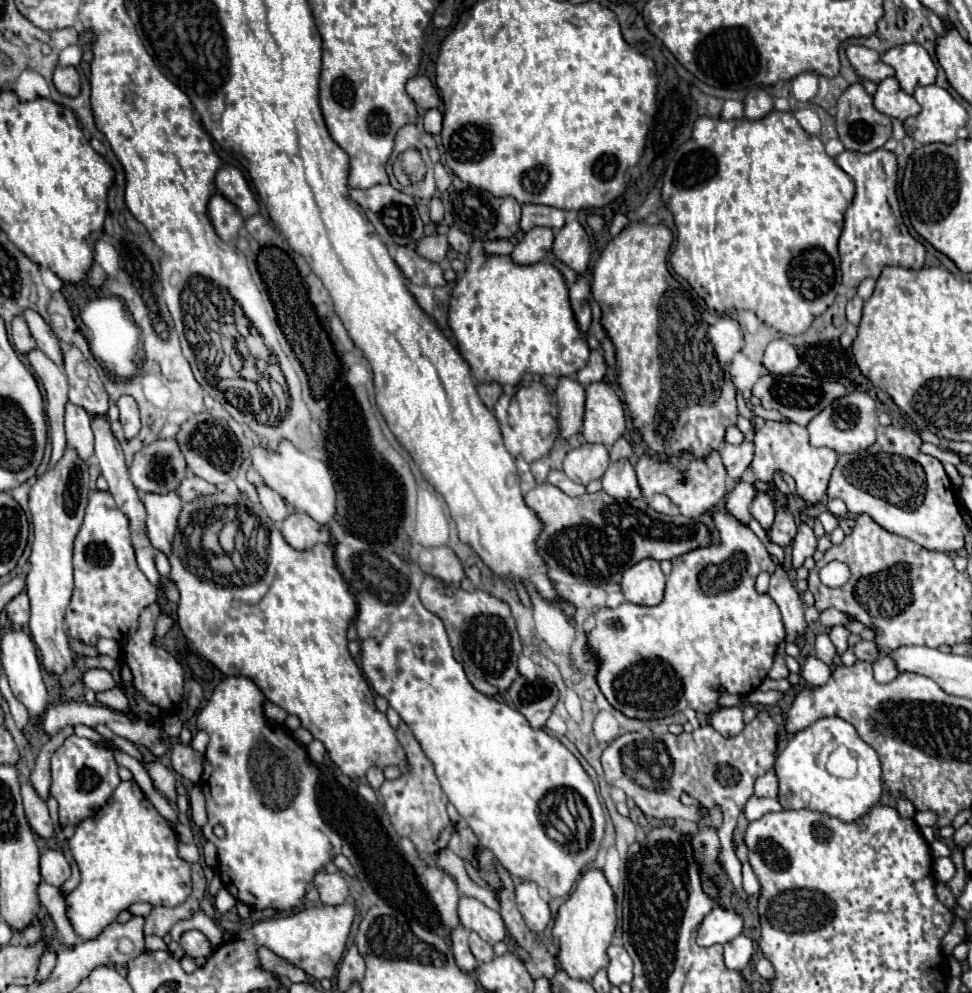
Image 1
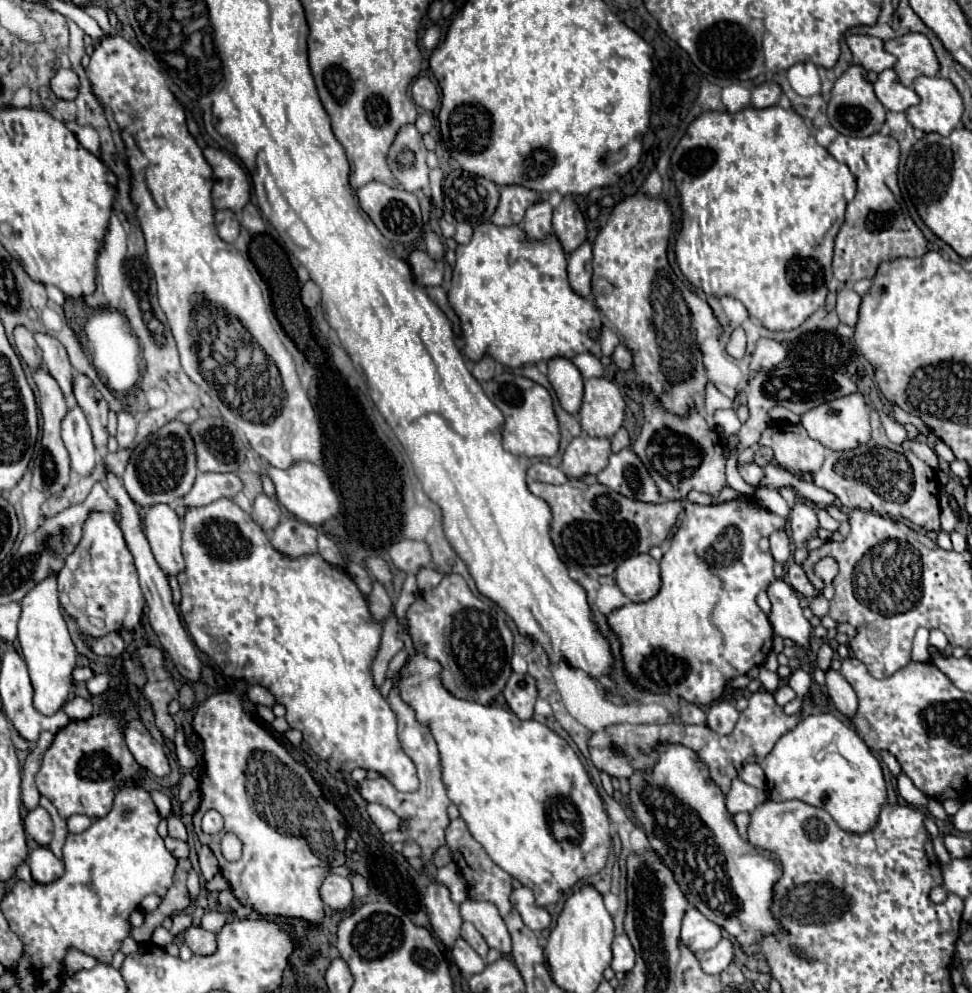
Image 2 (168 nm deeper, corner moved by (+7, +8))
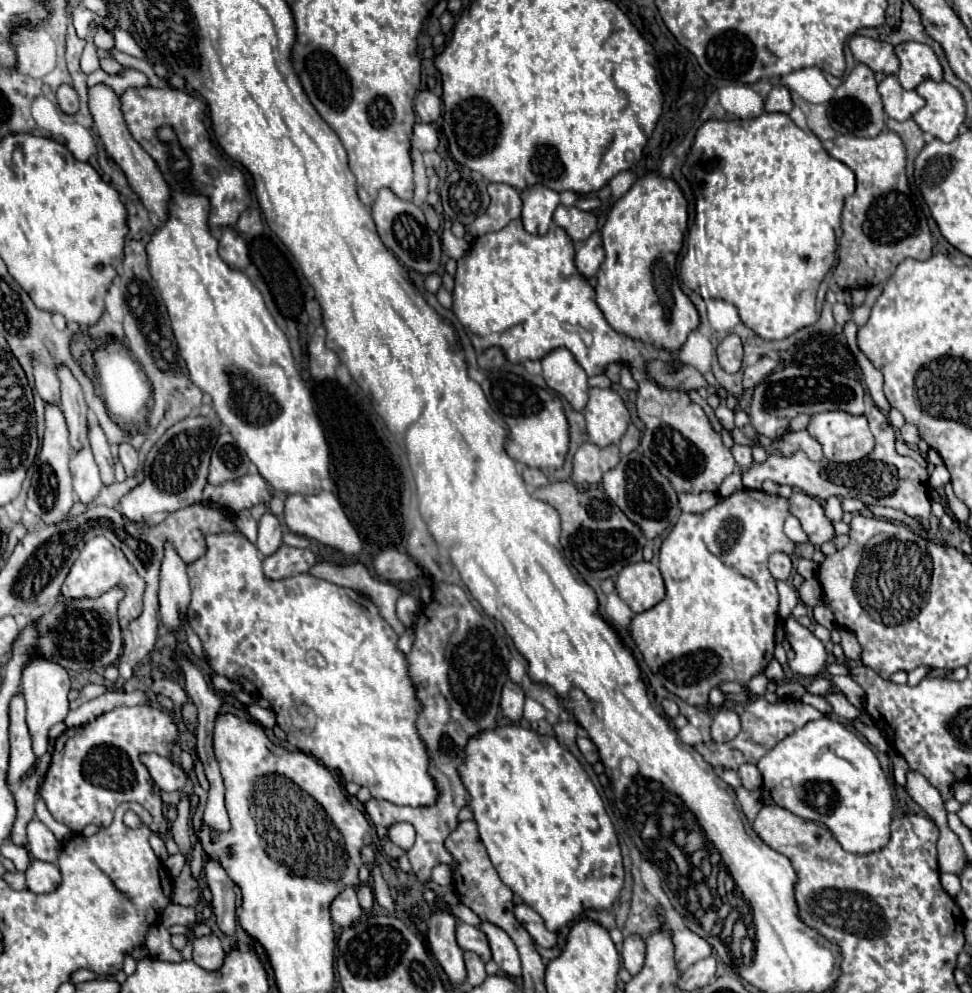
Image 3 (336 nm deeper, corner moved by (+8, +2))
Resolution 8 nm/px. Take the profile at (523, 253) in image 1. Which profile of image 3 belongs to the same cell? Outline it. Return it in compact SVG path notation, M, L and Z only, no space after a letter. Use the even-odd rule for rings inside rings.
M532 185L520 191L522 223L528 233L544 235L550 227L552 213L560 203L560 195L544 185Z

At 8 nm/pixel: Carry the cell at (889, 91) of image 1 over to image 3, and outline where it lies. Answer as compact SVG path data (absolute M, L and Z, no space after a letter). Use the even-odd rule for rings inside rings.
M888 75L880 85L878 91L882 95L882 103L884 103L884 111L888 113L888 117L896 119L896 121L906 121L910 119L920 107L924 107L924 99L916 93L916 91L906 91L898 77Z

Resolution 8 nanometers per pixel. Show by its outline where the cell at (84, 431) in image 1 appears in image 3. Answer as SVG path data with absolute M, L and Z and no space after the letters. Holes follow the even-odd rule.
M84 447L76 455L72 455L70 471L74 475L74 493L78 495L78 501L84 505L94 503L94 499L102 491L104 483L100 481L96 461L92 457L90 447Z

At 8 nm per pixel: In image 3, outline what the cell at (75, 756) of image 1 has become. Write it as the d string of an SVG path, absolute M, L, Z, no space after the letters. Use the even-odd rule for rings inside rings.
M150 705L114 707L112 711L96 717L92 723L66 729L54 743L52 763L42 785L42 797L48 811L56 817L56 821L64 823L74 833L80 833L90 823L108 827L120 803L138 801L154 817L149 828L158 835L166 835L168 821L162 815L160 787L154 785L146 765L140 761L140 755L158 753L160 757L170 759L176 739L178 727L172 721L172 715Z

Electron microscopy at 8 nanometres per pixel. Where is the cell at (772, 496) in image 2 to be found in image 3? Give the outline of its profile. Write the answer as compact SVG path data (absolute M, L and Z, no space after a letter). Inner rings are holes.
M793 515L788 519L788 522L785 522L784 533L795 543L808 542L808 537L803 531L799 520Z

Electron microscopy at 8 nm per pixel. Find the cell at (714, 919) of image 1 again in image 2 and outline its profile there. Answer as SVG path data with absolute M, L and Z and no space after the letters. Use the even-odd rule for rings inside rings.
M691 907L691 909L685 913L685 917L683 917L683 927L681 927L681 941L683 941L693 953L709 951L709 949L713 949L721 939L723 939L721 927L717 927L717 923L713 923L711 919L705 919L705 915L701 915L701 911L697 911L695 907Z

